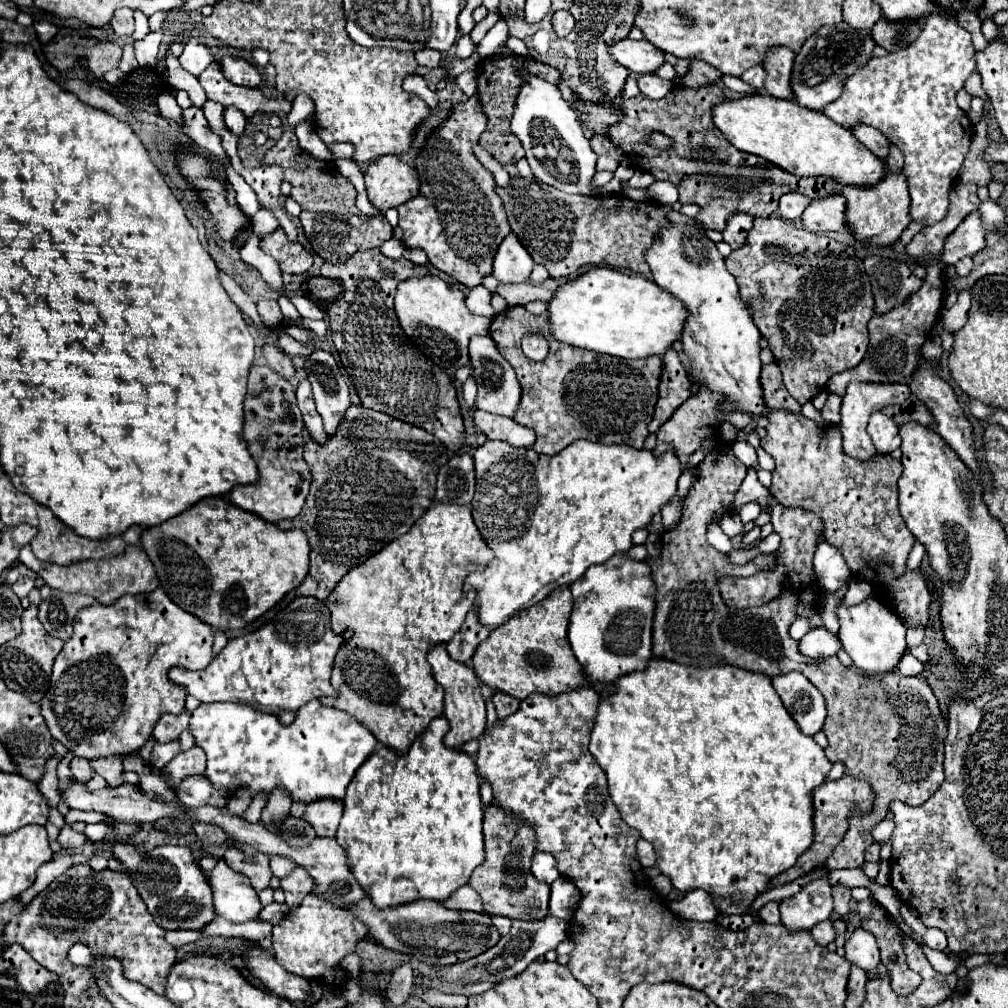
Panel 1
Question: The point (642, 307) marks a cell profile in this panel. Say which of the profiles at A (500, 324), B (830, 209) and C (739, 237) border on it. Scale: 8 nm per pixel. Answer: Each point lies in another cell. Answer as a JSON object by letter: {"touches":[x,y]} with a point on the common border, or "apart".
{"A":{"touches":[592,350]},"B":"apart","C":"apart"}

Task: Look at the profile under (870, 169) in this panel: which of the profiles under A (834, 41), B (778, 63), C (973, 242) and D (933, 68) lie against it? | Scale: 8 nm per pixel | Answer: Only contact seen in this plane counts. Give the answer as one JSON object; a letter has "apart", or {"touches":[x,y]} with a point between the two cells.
{"A":{"touches":[806,107]},"B":{"touches":[777,96]},"C":"apart","D":{"touches":[836,122]}}

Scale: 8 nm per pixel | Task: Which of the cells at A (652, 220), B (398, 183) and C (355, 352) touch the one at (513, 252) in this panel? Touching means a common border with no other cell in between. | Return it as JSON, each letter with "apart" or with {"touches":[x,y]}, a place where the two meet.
{"A":{"touches":[524,246]},"B":"apart","C":"apart"}

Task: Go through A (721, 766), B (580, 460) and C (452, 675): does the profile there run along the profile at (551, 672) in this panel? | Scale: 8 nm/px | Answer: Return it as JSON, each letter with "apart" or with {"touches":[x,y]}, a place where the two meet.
{"A":{"touches":[609,692]},"B":{"touches":[529,606]},"C":{"touches":[474,672]}}

